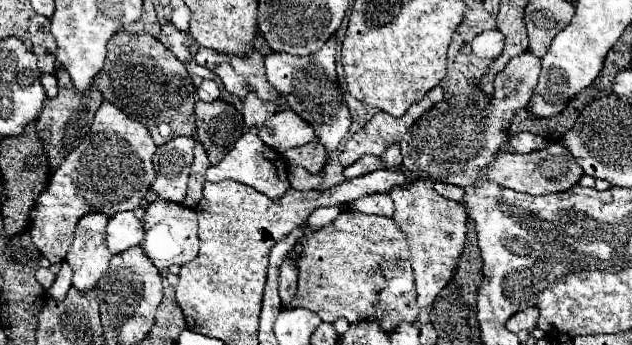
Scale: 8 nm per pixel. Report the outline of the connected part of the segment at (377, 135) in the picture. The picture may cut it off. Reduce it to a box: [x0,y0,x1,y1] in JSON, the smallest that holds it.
[339,87,443,167]

